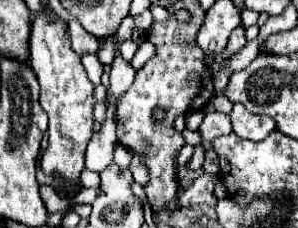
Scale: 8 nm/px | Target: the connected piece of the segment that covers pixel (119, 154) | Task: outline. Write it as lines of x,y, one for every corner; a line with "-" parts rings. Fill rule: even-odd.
122,144
116,147
114,153
114,162
121,168
128,168
132,160
132,151
128,148
124,148

